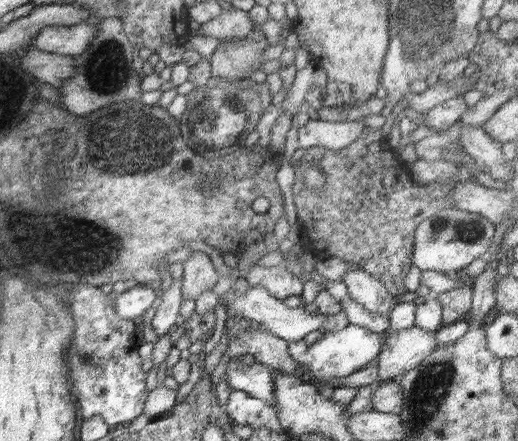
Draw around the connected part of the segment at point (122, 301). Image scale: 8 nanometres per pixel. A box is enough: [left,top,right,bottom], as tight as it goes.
[114,284,156,319]

